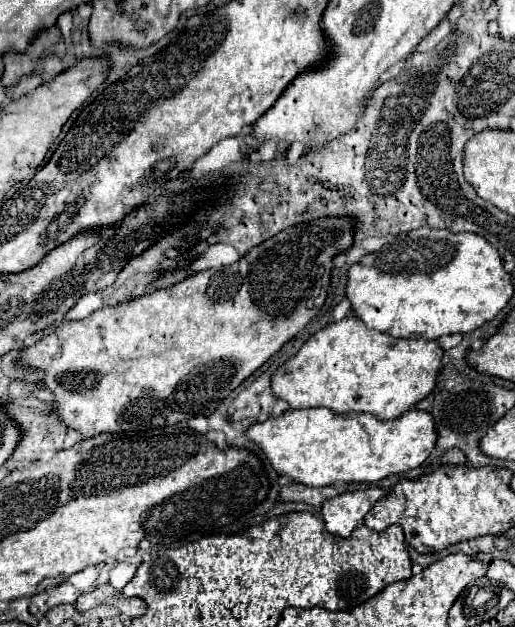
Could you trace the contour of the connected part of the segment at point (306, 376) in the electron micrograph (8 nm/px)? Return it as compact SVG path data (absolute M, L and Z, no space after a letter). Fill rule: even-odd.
M347 316L341 322L333 322L313 334L295 358L287 360L271 378L273 392L283 398L291 408L317 408L325 406L335 412L369 412L381 420L393 420L411 410L417 402L431 394L441 372L443 348L437 340L417 337L399 339L369 330L359 318Z

